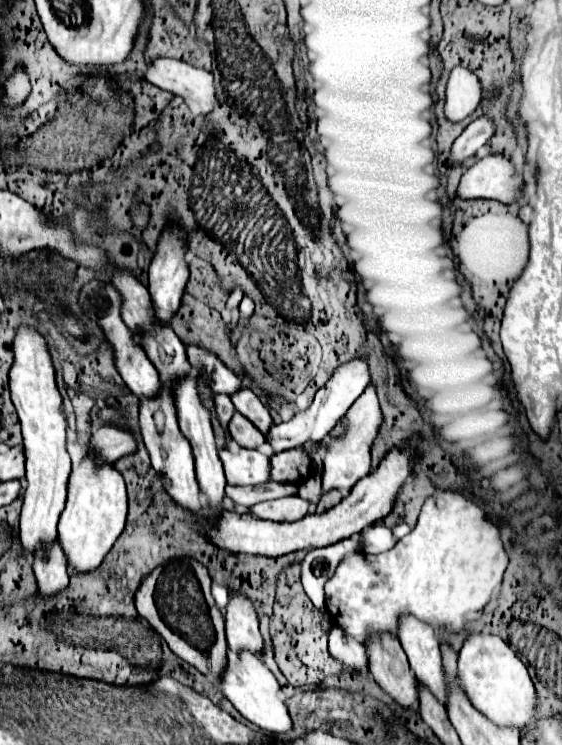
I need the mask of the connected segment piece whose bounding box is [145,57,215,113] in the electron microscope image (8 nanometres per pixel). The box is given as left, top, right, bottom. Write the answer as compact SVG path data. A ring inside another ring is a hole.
M157 57L145 71L145 79L161 89L173 91L179 97L189 97L191 101L201 101L201 111L213 109L215 89L213 75L205 69L193 67L179 59Z

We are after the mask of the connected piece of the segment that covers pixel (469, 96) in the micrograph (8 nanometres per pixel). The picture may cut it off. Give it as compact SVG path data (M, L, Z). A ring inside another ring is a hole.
M455 67L447 83L445 115L451 121L461 121L477 109L481 101L481 85L473 71L465 67Z

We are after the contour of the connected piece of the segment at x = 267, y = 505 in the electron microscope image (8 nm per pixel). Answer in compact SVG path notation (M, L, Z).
M289 495L279 501L263 501L263 503L257 503L251 507L251 511L259 519L269 519L269 521L277 521L277 523L299 521L301 517L307 515L307 509L309 509L309 501L299 495Z

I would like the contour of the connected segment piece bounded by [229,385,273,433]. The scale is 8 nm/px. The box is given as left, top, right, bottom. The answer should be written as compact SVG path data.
M243 385L243 387L237 389L235 393L231 393L229 397L231 397L235 409L237 409L241 415L245 415L261 433L269 431L269 425L273 423L273 421L271 421L271 415L269 415L269 409L259 401L259 397L257 397L249 387Z

